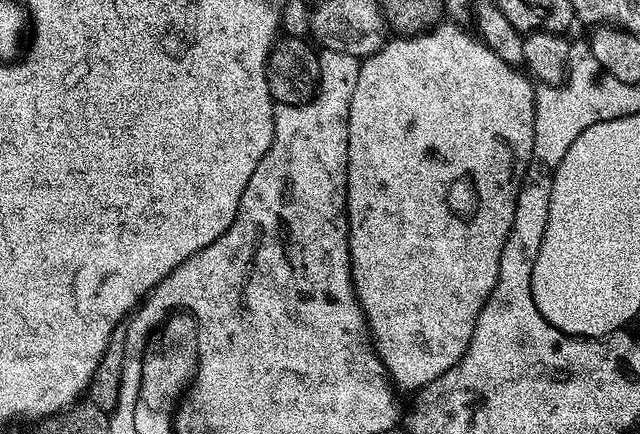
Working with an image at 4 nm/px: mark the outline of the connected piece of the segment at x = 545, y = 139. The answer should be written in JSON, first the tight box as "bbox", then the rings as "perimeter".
{"bbox":[528,40,612,176],"perimeter":[[[587,40],[570,42],[568,79],[561,85],[539,85],[535,89],[534,146],[528,164],[528,172],[541,172],[551,176],[571,143],[587,127],[598,121],[608,121],[608,80],[612,75],[602,71]]]}

